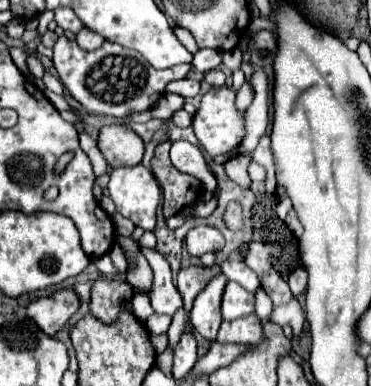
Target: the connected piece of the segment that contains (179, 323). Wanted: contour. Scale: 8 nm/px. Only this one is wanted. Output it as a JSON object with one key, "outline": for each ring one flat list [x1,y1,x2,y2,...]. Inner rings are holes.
{"outline":[[180,308,180,312,176,312,176,316,172,318,172,324,170,324,170,330,168,330,168,346,170,348,174,348,176,342,180,340,180,336,184,334,186,322,188,322,188,312,184,308]]}

